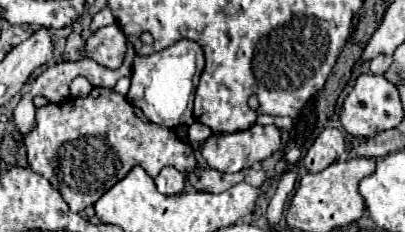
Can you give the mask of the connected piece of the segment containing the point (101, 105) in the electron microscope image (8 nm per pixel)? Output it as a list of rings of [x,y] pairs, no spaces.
[[[92,88],[92,92],[86,98],[70,98],[64,104],[60,102],[60,104],[48,104],[48,106],[38,108],[36,110],[36,126],[26,134],[24,146],[26,146],[26,152],[28,152],[30,168],[34,172],[42,174],[44,178],[48,178],[54,188],[58,184],[58,190],[60,190],[62,198],[68,202],[72,212],[80,212],[88,206],[94,206],[98,202],[98,198],[104,192],[108,192],[116,182],[120,182],[124,176],[128,176],[128,172],[134,166],[142,166],[148,172],[148,176],[152,176],[152,178],[156,178],[162,168],[172,166],[178,172],[182,172],[186,176],[186,180],[196,190],[212,192],[212,194],[220,194],[220,192],[224,192],[224,190],[228,190],[228,188],[232,188],[240,182],[248,182],[250,186],[258,188],[268,180],[264,170],[254,170],[254,168],[246,168],[246,170],[240,170],[236,174],[224,174],[224,172],[218,172],[218,170],[200,168],[198,162],[196,162],[196,154],[194,154],[192,144],[204,142],[210,134],[212,134],[212,130],[208,126],[194,122],[188,128],[188,140],[184,142],[174,134],[174,130],[170,130],[166,126],[152,124],[152,122],[140,118],[136,114],[136,108],[124,96],[116,94],[112,88]]]

